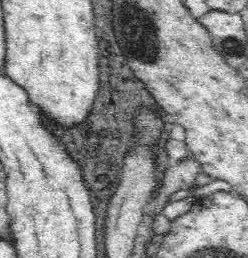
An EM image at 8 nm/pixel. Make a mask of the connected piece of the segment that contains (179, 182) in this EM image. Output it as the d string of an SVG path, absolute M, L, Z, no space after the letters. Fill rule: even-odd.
M187 157L180 162L175 162L175 164L171 166L171 170L167 172L165 180L163 180L163 190L158 192L158 195L153 197L153 199L146 204L143 211L145 211L148 216L151 216L148 210L149 206L153 206L153 201L163 202L165 192L172 196L179 190L190 188L195 184L196 176L200 173L204 173L203 167L197 160L191 157ZM171 182L173 182L173 186L171 186Z

